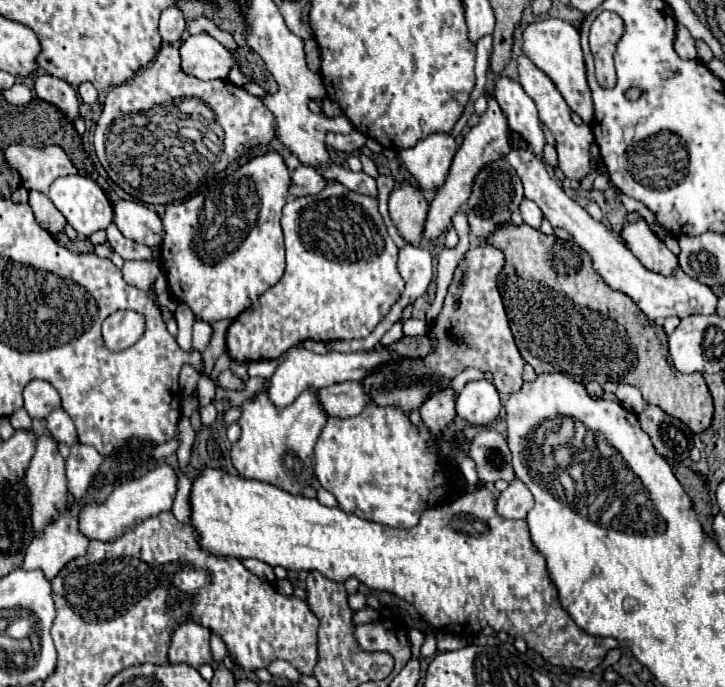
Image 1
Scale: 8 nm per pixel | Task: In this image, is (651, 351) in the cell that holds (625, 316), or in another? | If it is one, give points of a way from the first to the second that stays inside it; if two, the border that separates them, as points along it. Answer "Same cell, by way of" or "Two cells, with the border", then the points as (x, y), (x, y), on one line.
Same cell, by way of (654, 342)

